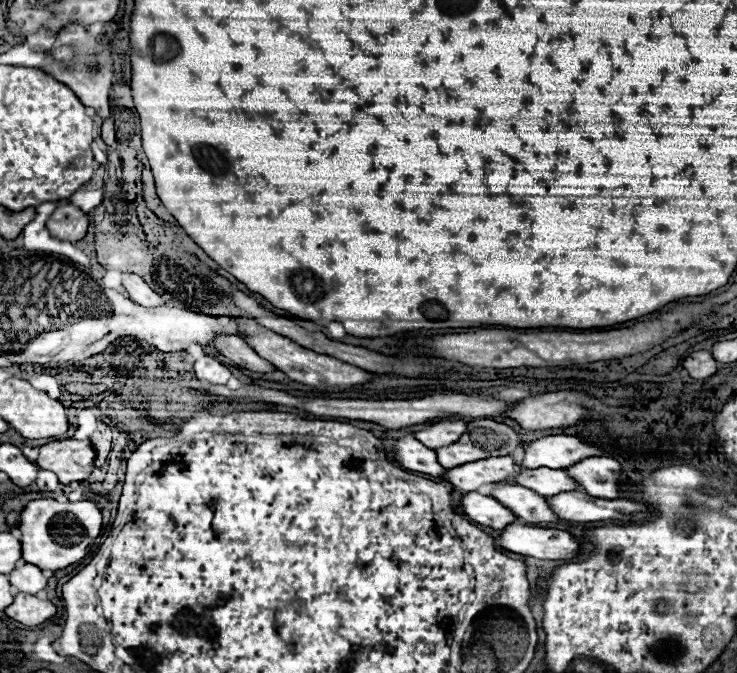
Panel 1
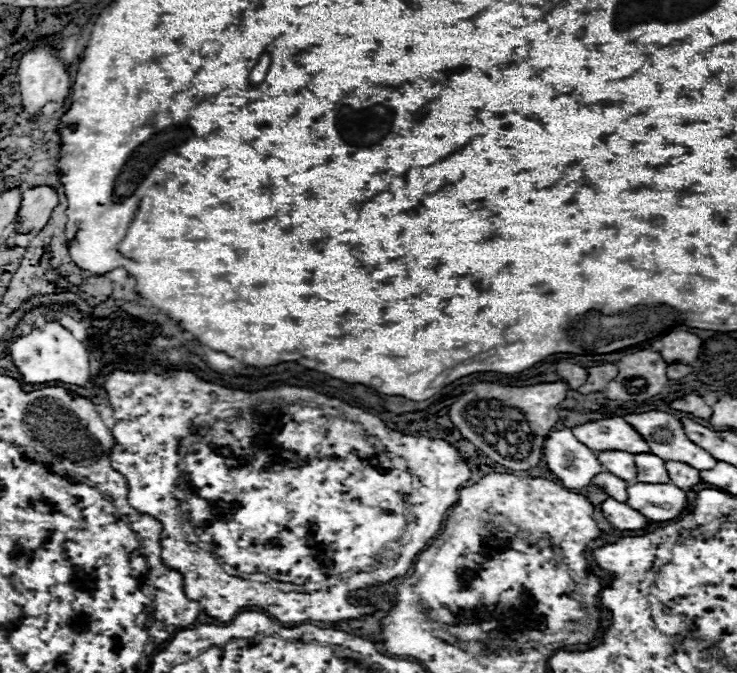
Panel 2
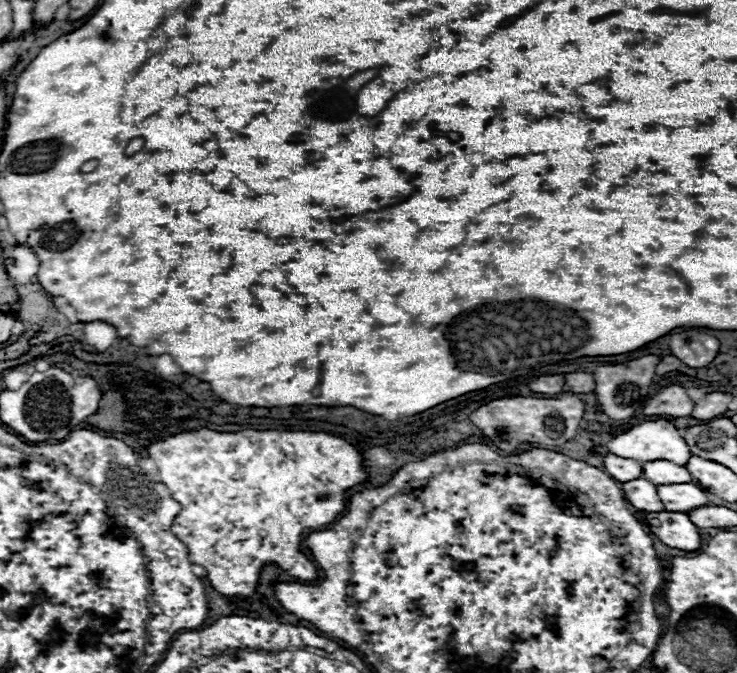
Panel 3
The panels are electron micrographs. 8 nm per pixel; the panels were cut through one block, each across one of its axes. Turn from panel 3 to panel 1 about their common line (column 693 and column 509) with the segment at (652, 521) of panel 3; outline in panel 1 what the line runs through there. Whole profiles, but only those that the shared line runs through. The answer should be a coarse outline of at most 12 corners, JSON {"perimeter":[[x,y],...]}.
{"perimeter":[[520,518],[500,530],[504,550],[540,560],[570,560],[580,542]]}

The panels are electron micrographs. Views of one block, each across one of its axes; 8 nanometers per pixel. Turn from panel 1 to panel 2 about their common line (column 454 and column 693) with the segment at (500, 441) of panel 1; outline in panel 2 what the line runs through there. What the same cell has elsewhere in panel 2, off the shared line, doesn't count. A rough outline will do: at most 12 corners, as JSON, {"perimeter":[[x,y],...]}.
{"perimeter":[[668,412],[628,414],[652,454],[698,470],[718,462]]}

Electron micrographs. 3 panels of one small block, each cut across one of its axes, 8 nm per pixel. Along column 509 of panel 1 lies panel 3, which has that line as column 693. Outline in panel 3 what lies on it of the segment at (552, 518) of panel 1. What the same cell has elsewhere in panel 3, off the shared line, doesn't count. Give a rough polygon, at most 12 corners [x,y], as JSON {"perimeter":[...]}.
{"perimeter":[[692,482],[660,484],[664,508],[688,512],[708,504]]}

